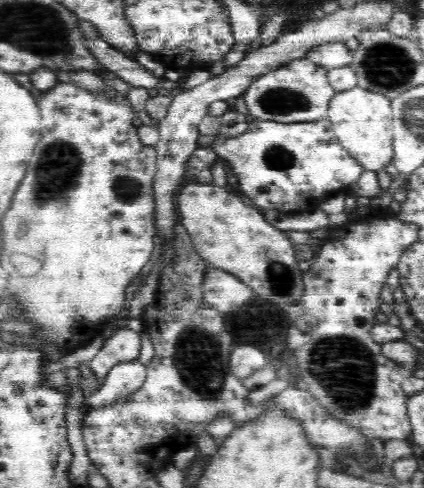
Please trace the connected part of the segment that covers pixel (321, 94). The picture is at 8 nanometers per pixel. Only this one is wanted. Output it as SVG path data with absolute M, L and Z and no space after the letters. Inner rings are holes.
M308 58L288 60L282 65L257 75L238 96L248 108L248 114L262 121L278 123L317 122L327 117L327 103L335 89L329 84L325 68Z

